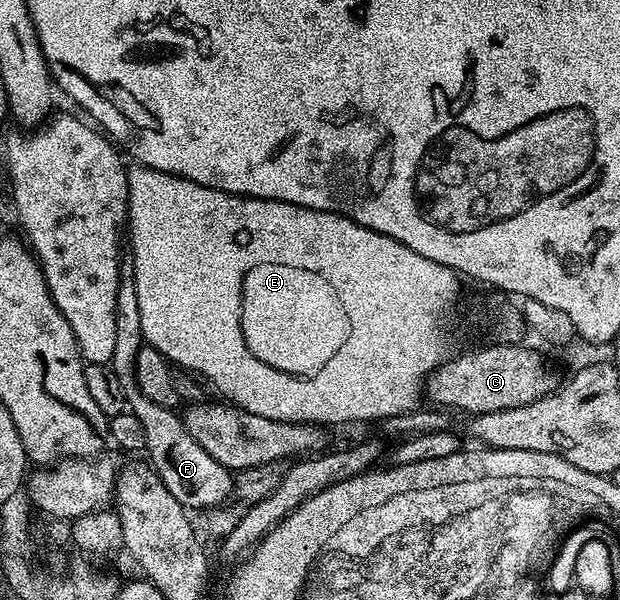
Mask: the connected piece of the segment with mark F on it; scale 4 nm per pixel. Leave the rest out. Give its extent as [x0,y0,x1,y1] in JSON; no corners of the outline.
[110,263,234,510]

